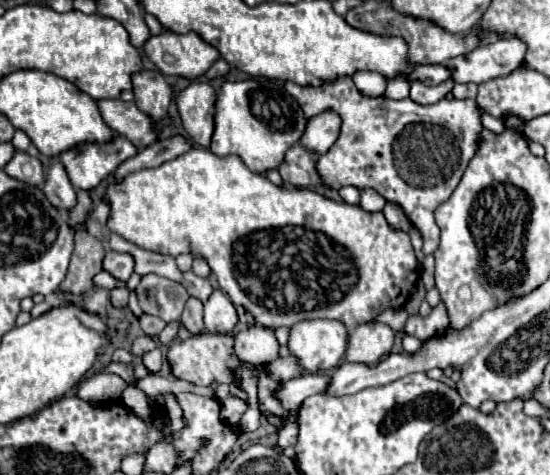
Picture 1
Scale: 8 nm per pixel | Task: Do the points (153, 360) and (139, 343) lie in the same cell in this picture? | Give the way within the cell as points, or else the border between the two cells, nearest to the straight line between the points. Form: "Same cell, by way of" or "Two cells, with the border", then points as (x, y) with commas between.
Two cells, with the border (140, 361), (144, 354), (147, 354), (148, 352), (150, 352), (150, 350), (154, 350), (154, 348), (157, 348), (159, 346)

